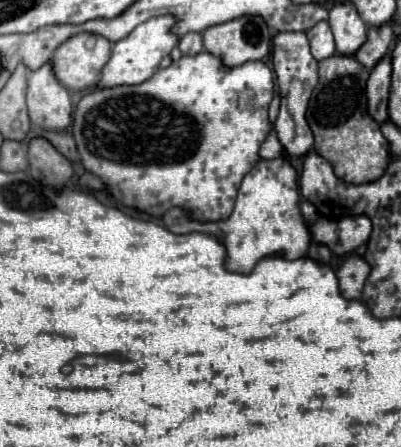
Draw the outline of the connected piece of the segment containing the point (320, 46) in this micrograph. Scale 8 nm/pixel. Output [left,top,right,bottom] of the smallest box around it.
[307,22,335,60]

